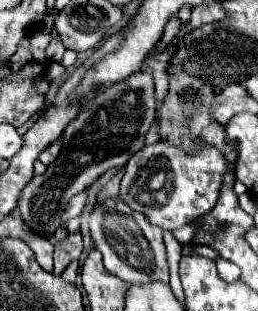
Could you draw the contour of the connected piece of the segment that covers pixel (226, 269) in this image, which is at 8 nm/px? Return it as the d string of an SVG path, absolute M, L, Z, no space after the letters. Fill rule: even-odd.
M216 259L216 265L218 265L218 273L220 273L220 277L224 281L232 283L232 281L238 281L240 279L240 273L242 271L238 269L238 265L234 265L234 263L226 261L226 259Z

